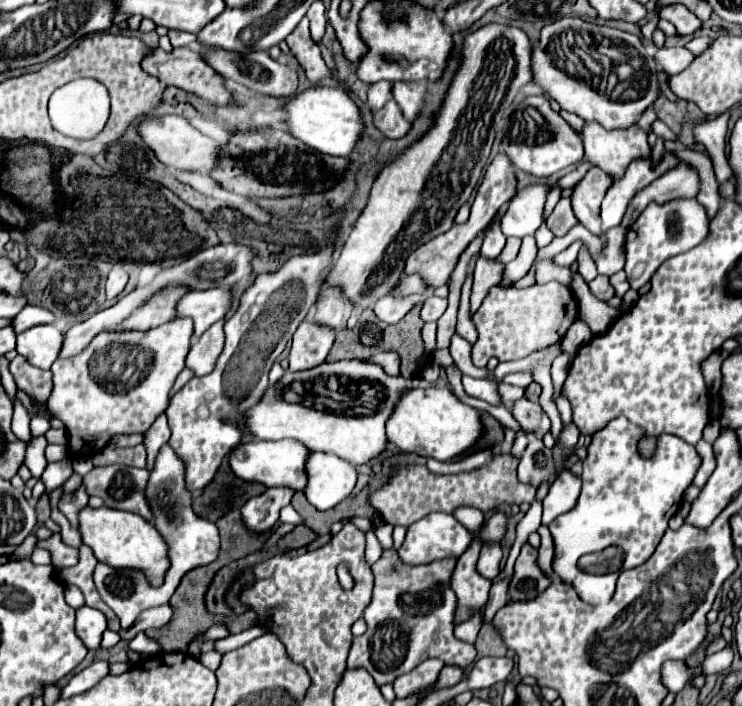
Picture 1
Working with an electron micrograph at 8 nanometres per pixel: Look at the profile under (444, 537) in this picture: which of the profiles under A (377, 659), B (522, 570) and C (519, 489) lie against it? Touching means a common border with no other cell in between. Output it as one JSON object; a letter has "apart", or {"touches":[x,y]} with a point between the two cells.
{"A":{"touches":[420,563]},"B":"apart","C":{"touches":[429,513]}}

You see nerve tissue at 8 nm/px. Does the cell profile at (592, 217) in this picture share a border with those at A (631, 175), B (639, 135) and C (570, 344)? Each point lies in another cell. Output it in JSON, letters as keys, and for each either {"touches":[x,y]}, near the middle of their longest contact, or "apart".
{"A":{"touches":[600,206]},"B":{"touches":[605,171]},"C":"apart"}

